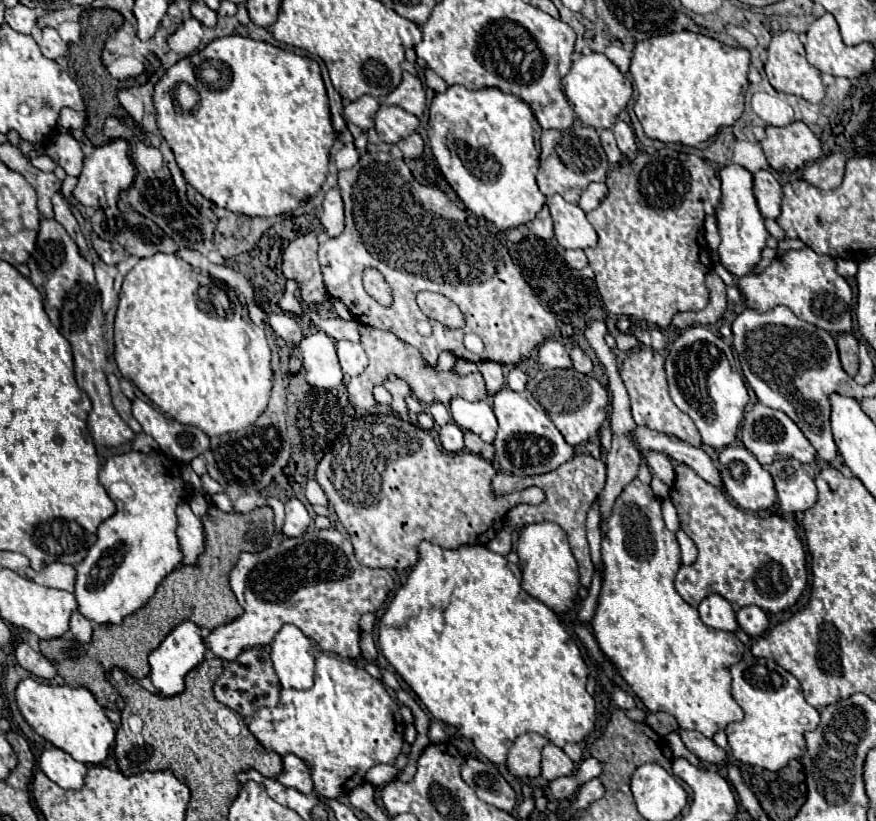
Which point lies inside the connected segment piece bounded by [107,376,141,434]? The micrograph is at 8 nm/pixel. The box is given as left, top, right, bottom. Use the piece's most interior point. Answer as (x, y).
(122, 404)

